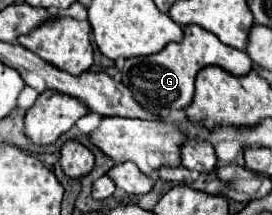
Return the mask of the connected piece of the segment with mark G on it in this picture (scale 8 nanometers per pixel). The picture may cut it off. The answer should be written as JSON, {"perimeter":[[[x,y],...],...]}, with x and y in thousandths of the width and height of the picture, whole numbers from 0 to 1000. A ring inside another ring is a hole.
{"perimeter":[[[680,121],[680,177],[673,195],[629,195],[592,242],[563,260],[518,260],[518,270],[467,270],[452,307],[452,391],[474,400],[489,456],[511,493],[548,512],[555,530],[585,549],[621,549],[643,512],[680,512],[702,484],[710,456],[710,381],[739,316],[790,298],[813,316],[835,316],[835,335],[886,353],[908,344],[908,326],[930,307],[930,279],[908,242],[864,233],[835,205],[820,205],[790,158],[746,140],[739,121]]]}

